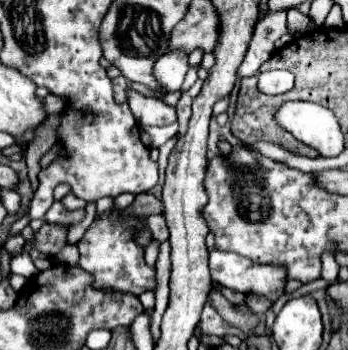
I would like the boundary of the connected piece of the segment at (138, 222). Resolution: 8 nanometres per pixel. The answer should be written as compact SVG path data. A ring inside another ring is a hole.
M104 198L96 202L96 220L86 230L86 234L78 240L78 266L92 274L92 288L106 292L120 292L140 296L142 292L156 290L156 268L148 266L144 260L144 246L136 242L136 234L148 230L152 234L152 242L166 242L168 230L164 222L164 214L152 214L146 218L138 218L134 214L124 216L122 210L114 208L114 198Z

